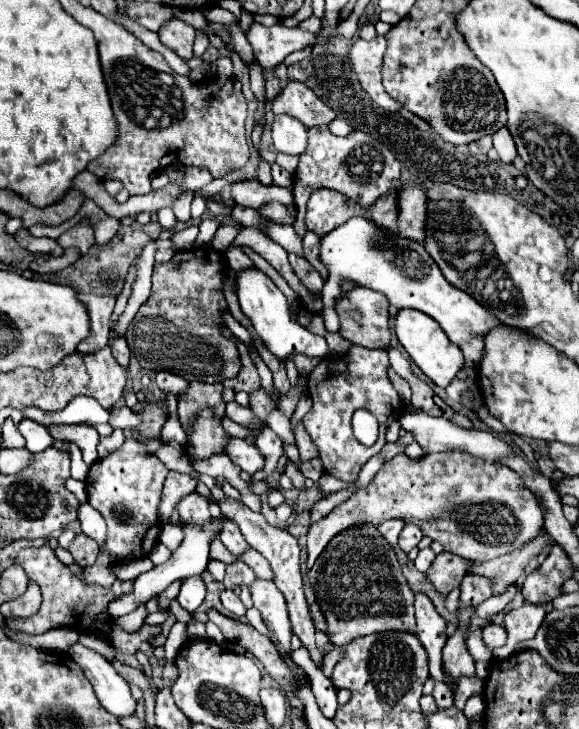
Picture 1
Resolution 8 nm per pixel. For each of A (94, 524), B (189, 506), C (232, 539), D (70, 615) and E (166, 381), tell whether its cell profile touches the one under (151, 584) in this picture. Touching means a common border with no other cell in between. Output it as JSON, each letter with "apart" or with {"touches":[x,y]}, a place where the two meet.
{"A":"apart","B":{"touches":[194,524]},"C":{"touches":[222,525]},"D":{"touches":[107,606]},"E":"apart"}

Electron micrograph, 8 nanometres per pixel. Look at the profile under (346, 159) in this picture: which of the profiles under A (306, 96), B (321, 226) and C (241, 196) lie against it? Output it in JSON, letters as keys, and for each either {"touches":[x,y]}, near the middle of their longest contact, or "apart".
{"A":{"touches":[316,126]},"B":{"touches":[334,190]},"C":{"touches":[292,196]}}

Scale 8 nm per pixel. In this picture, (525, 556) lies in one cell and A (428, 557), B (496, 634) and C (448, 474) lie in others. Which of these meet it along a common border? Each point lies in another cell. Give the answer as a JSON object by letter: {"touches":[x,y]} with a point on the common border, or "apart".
{"A":"apart","B":"apart","C":{"touches":[510,551]}}

